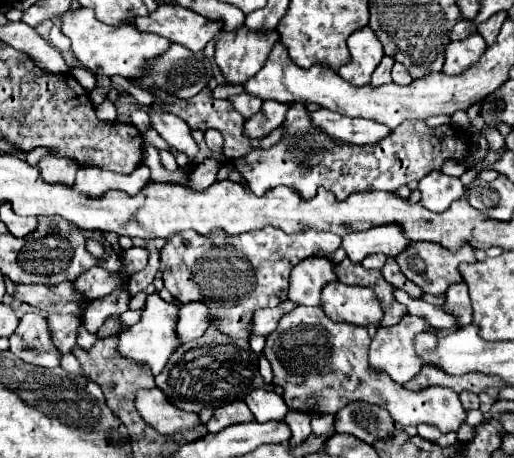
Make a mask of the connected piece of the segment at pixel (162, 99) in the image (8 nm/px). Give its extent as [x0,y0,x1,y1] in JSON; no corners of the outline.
[153,88,283,158]

